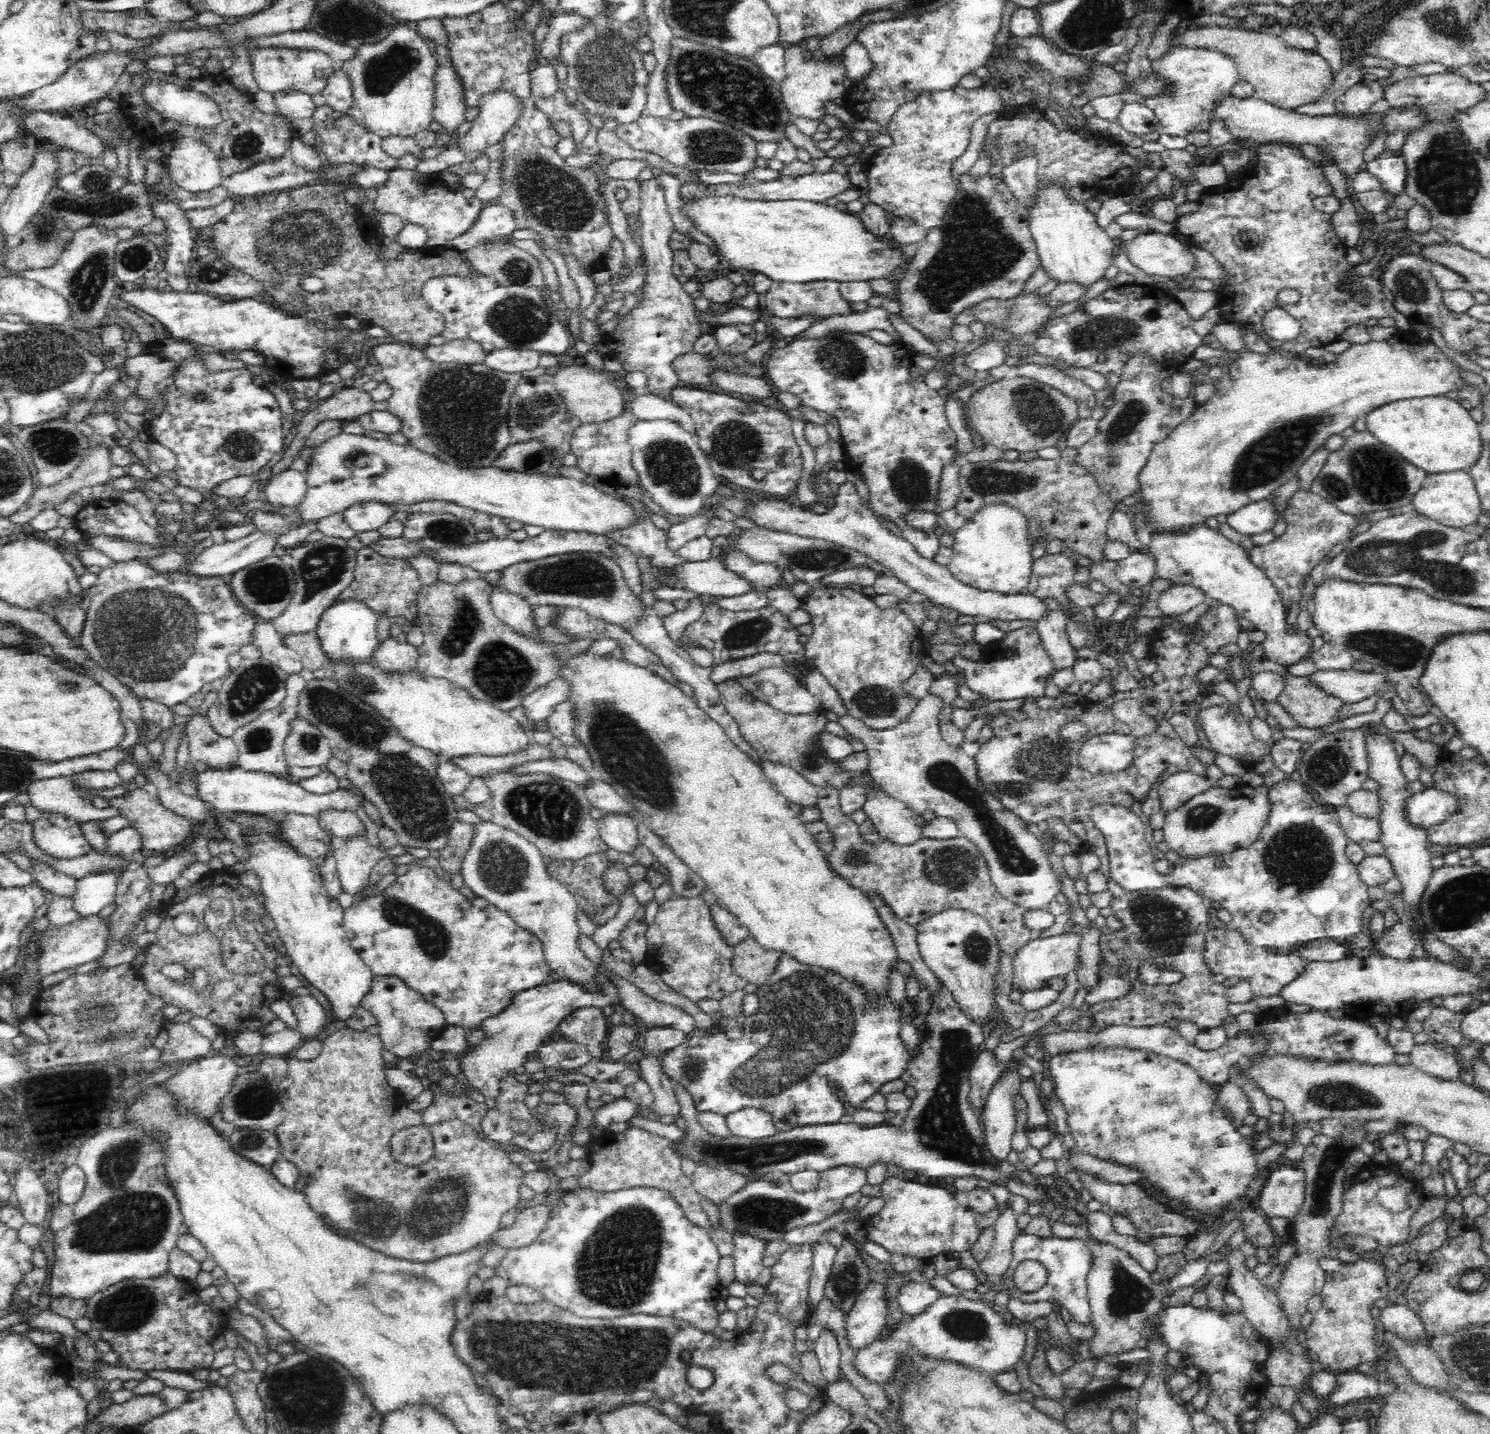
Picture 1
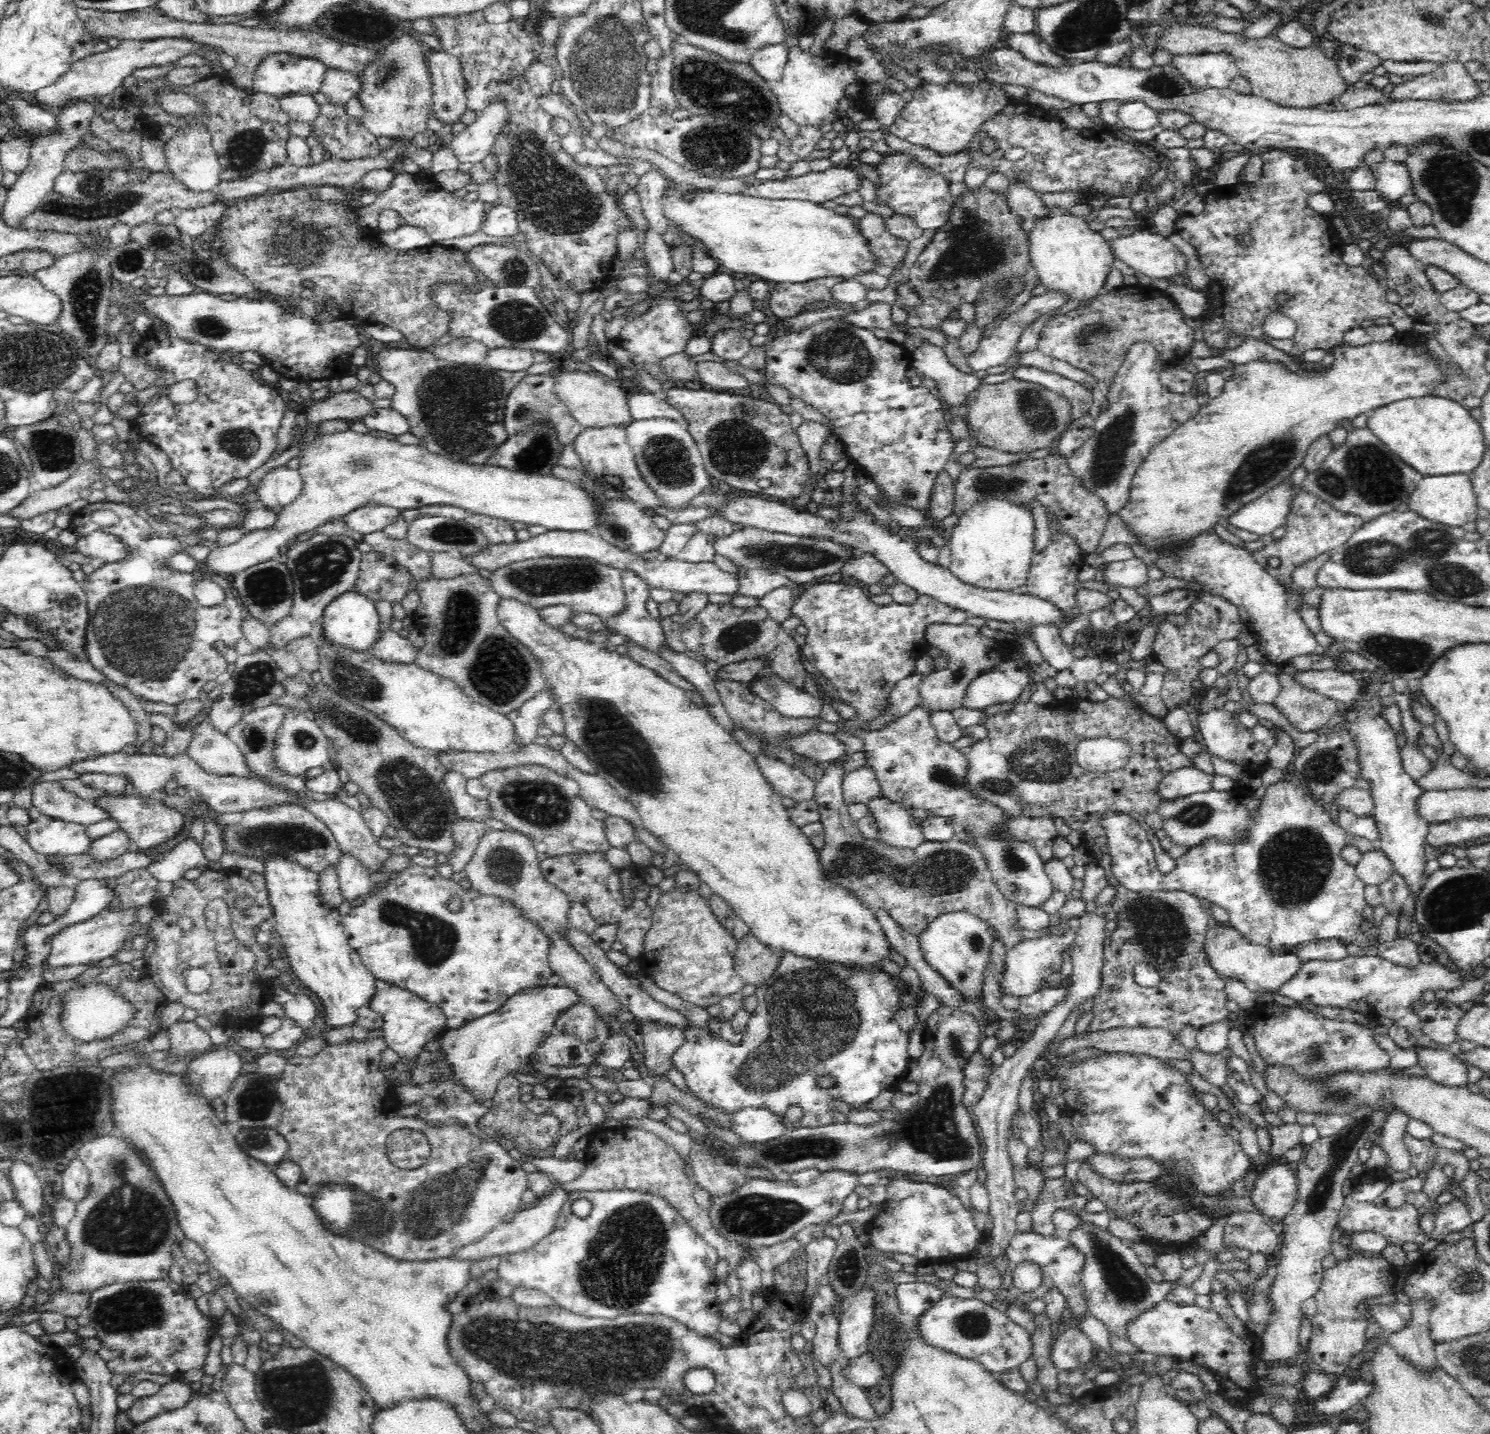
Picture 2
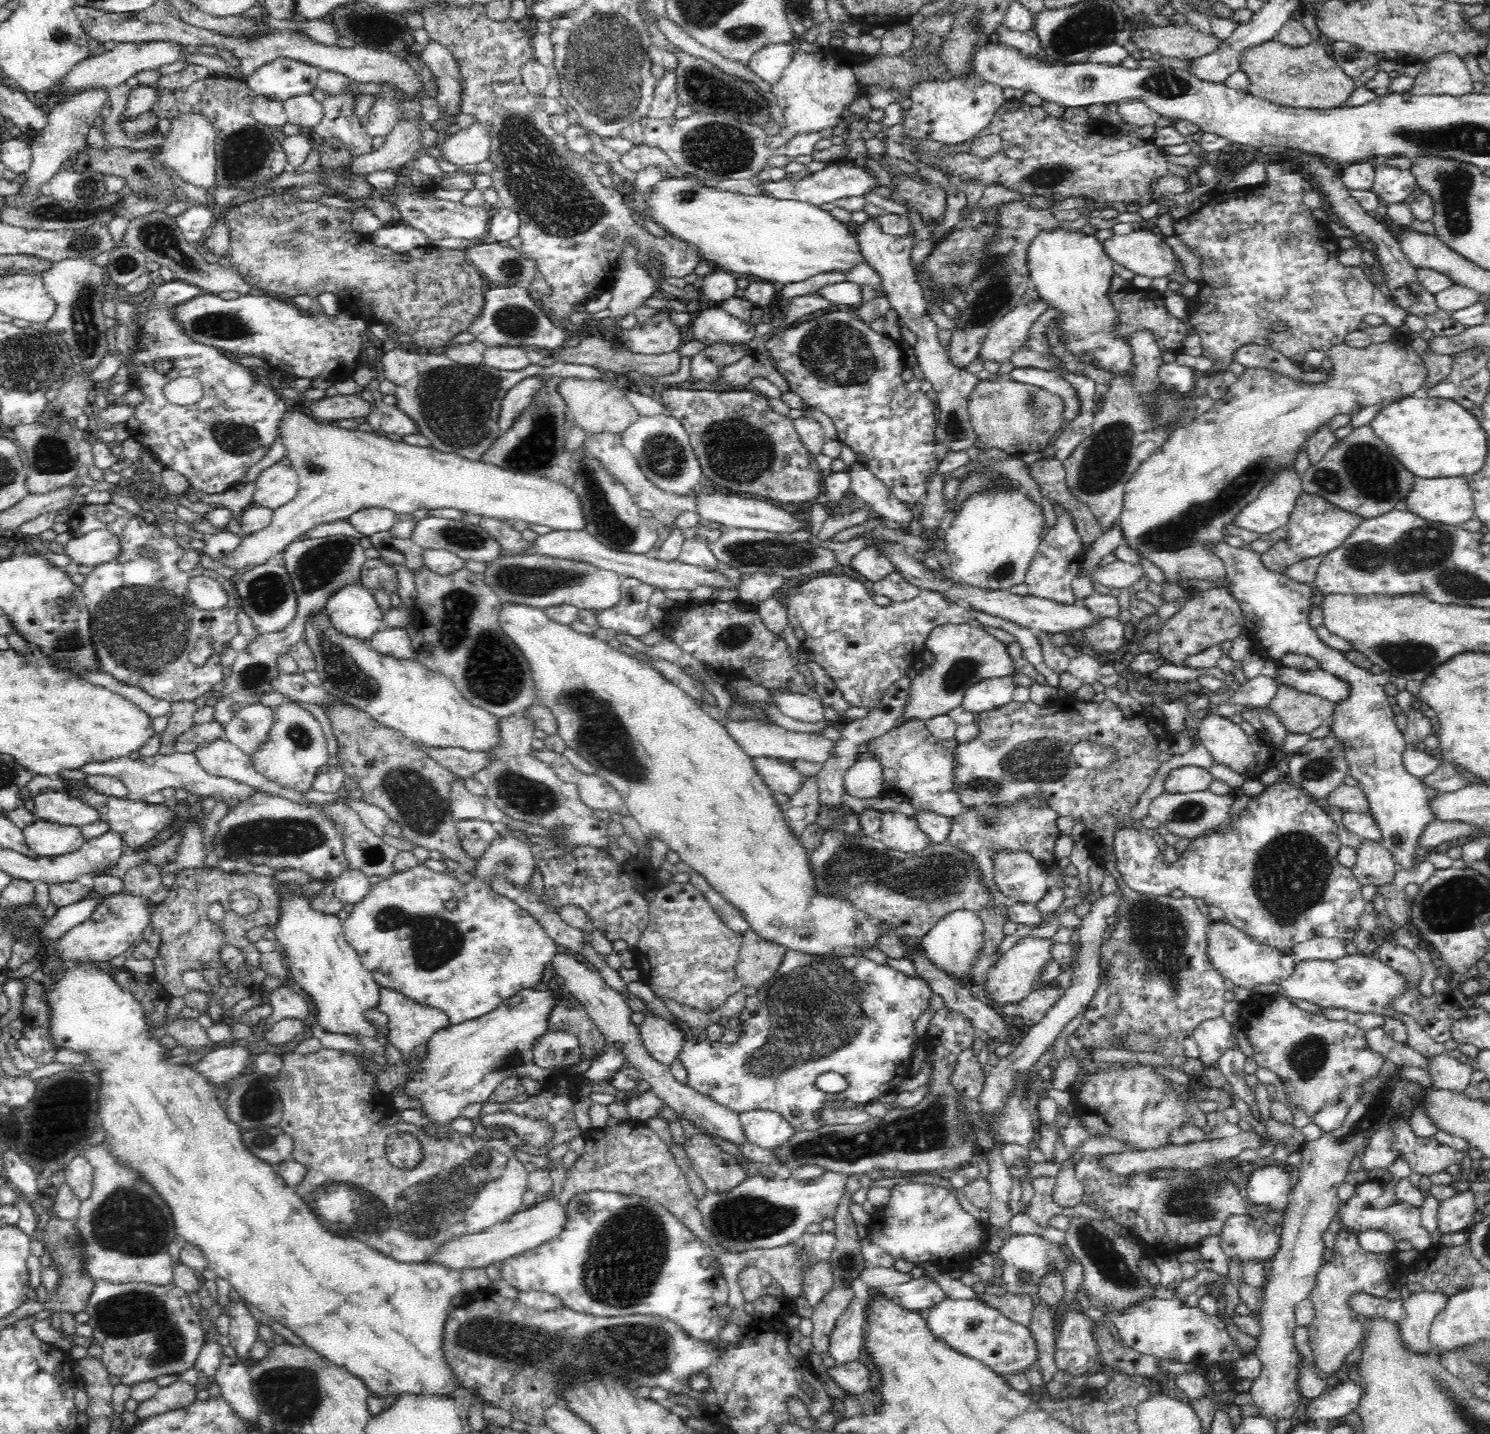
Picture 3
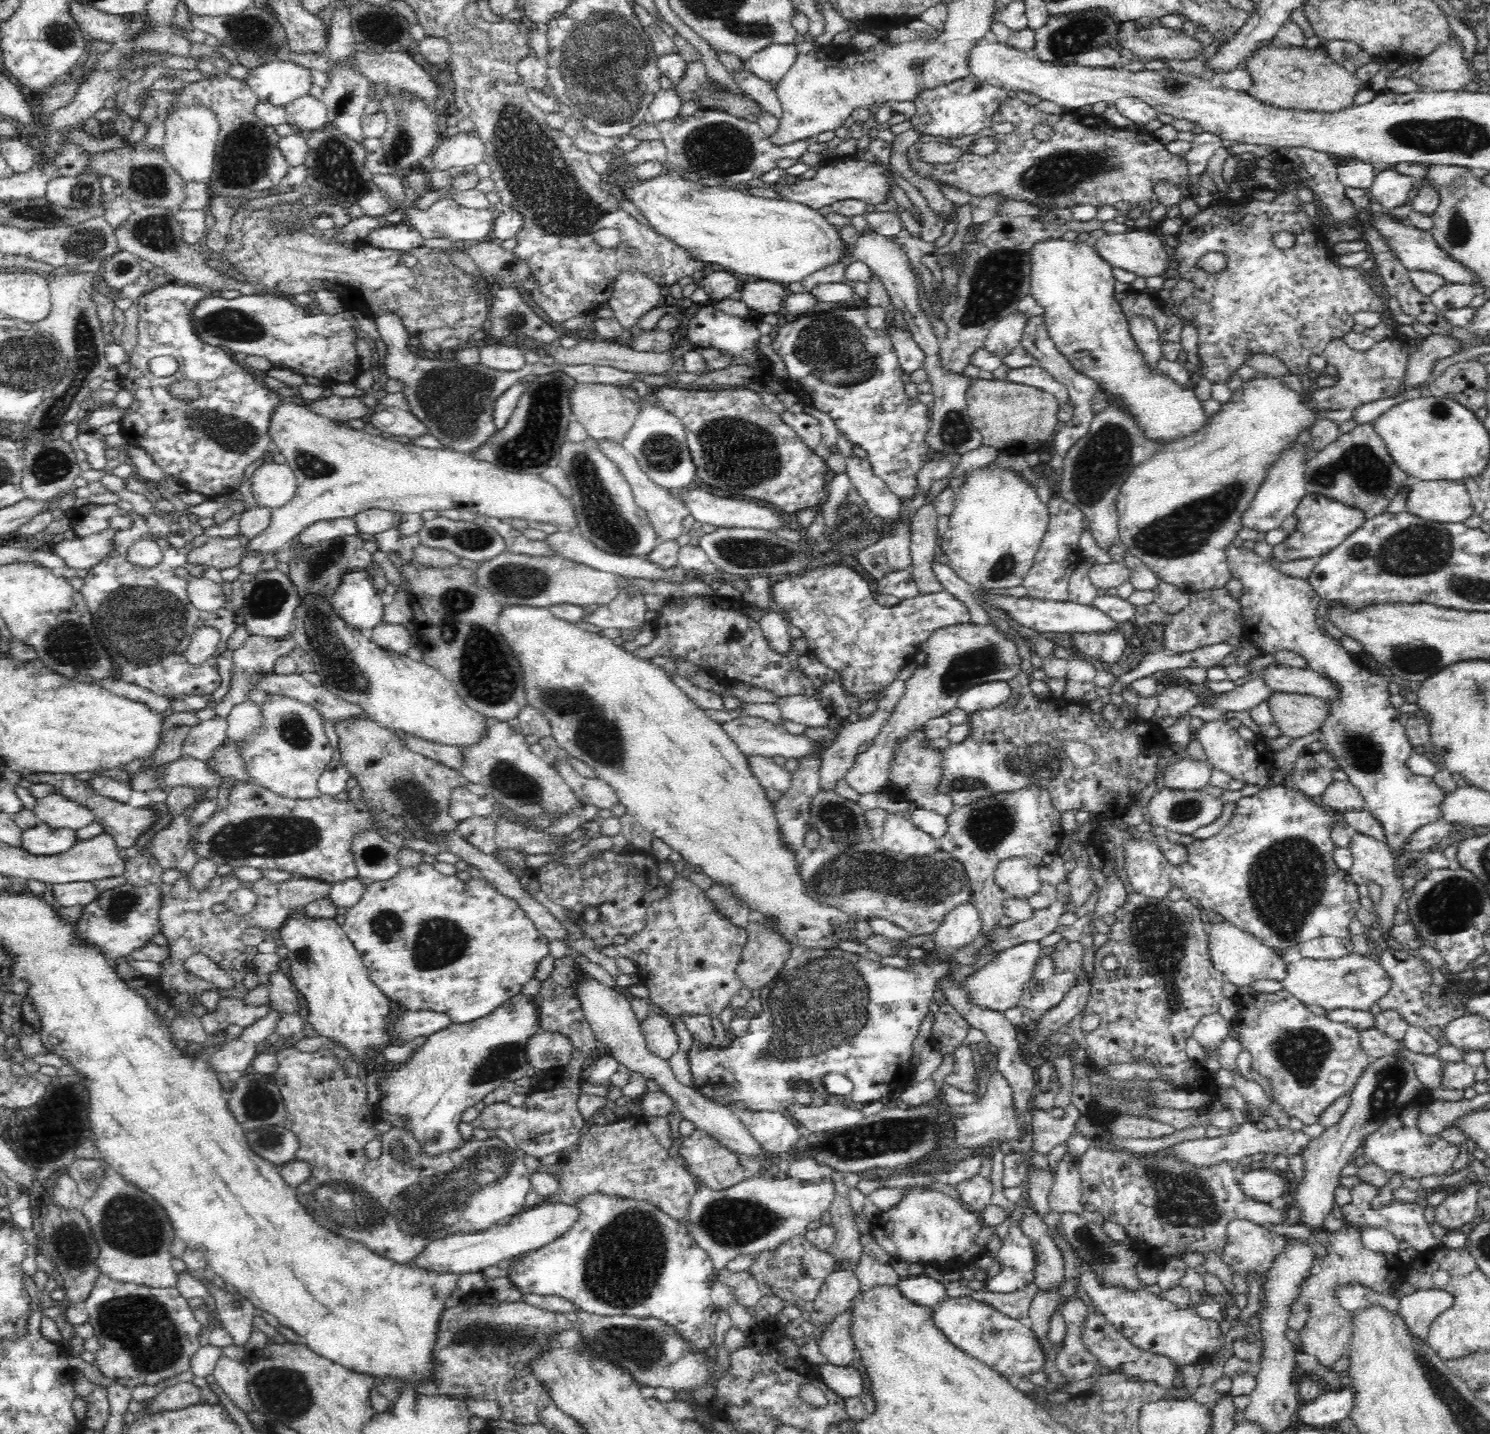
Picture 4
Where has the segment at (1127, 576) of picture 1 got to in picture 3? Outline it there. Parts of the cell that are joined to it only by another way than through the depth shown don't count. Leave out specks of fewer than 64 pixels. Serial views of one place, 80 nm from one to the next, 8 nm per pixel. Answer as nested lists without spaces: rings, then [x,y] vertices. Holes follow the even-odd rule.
[[[1122,559],[1098,566],[1092,573],[1093,581],[1106,588],[1131,587],[1144,573],[1140,564],[1130,564]]]

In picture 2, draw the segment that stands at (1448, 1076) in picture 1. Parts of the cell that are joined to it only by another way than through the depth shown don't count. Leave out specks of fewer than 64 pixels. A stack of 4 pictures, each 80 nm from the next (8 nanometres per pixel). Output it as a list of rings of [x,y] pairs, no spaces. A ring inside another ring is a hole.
[[[1415,1048],[1418,1051],[1418,1066],[1426,1072],[1426,1076],[1440,1086],[1452,1088],[1466,1088],[1468,1086],[1468,1066],[1456,1058],[1450,1051],[1439,1048]]]

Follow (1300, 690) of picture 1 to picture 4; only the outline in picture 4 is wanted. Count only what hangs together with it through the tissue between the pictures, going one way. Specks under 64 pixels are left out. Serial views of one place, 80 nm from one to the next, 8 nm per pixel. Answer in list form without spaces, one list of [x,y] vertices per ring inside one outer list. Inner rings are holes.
[[[1276,692],[1268,701],[1274,726],[1286,738],[1298,739],[1318,731],[1328,716],[1326,702],[1317,696]]]

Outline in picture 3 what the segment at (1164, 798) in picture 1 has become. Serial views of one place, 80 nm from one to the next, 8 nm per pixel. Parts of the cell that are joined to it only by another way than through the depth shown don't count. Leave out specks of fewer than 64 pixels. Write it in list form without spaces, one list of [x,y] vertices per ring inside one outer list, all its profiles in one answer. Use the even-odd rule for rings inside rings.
[[[1188,765],[1174,768],[1164,782],[1166,792],[1195,792],[1207,790],[1213,781],[1212,774],[1206,768]]]

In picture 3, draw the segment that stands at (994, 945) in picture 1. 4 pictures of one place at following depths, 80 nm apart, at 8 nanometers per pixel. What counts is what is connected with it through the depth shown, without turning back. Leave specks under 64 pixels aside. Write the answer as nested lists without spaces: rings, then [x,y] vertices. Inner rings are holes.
[[[956,909],[939,920],[926,936],[920,938],[919,945],[934,966],[971,986],[972,979],[970,978],[969,966],[973,963],[973,958],[982,946],[982,933],[983,922],[978,913],[972,909]]]

